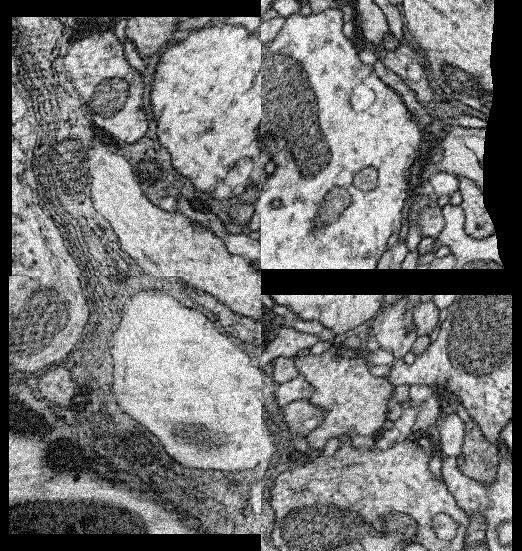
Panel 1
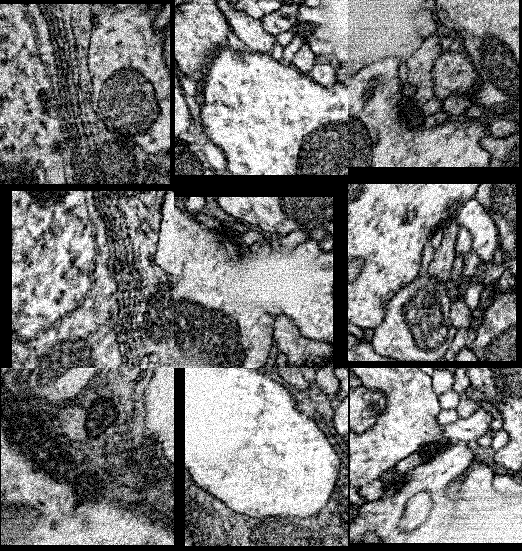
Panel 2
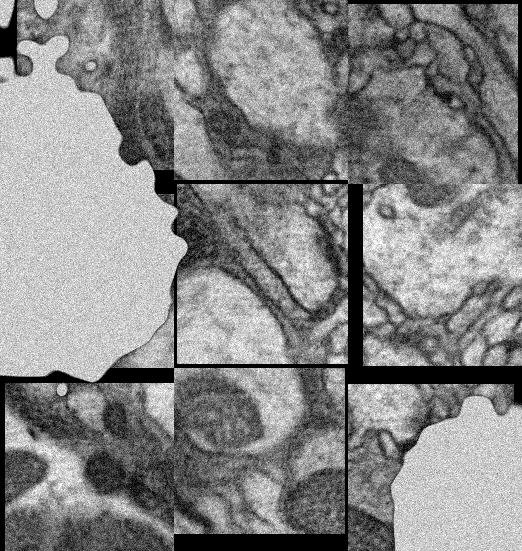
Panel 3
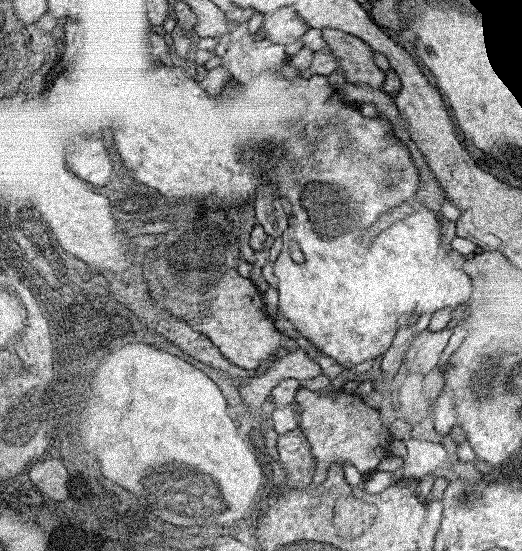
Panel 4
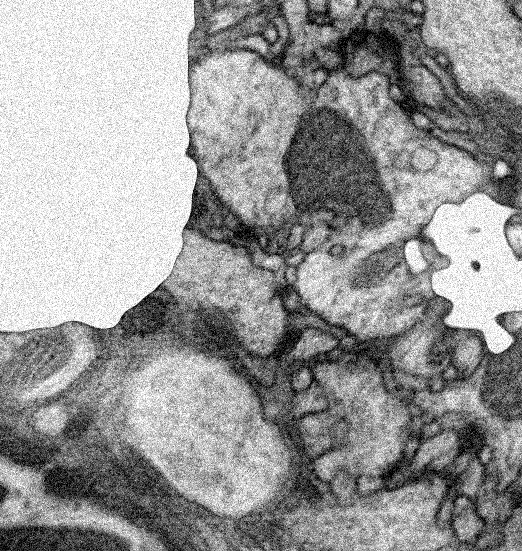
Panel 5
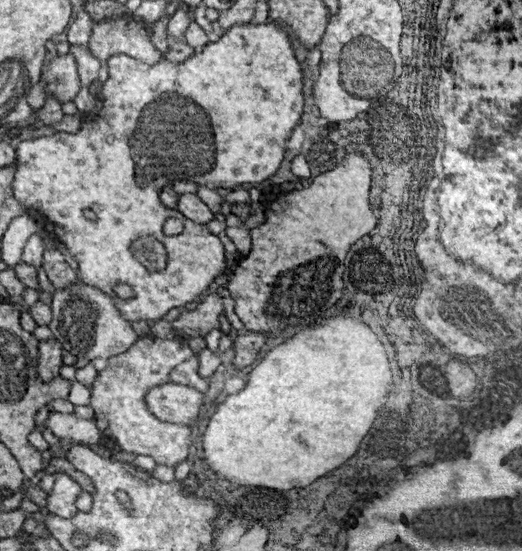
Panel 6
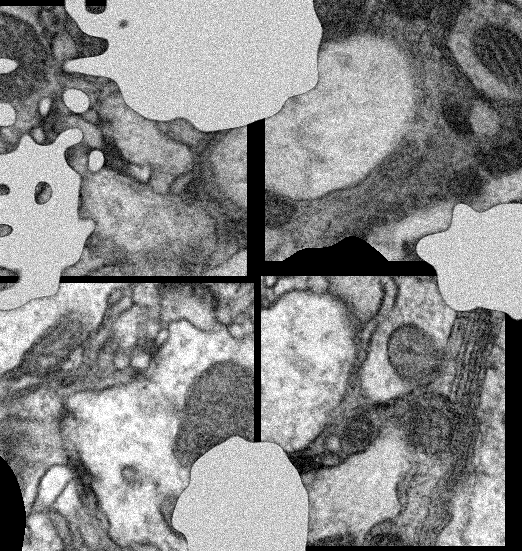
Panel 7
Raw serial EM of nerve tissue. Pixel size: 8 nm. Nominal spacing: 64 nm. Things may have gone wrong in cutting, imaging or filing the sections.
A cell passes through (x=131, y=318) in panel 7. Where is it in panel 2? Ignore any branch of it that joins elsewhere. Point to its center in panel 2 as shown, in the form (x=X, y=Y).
(x=452, y=72)

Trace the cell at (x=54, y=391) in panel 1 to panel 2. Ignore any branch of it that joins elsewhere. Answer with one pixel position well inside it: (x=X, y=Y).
(x=74, y=420)

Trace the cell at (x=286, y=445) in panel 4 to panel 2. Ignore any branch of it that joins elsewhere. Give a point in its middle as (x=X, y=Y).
(x=355, y=411)

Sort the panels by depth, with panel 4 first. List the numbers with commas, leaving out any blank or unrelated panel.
4, 3, 1, 5, 7, 6, 2

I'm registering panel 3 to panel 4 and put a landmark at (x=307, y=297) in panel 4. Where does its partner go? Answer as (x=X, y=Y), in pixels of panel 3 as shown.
(x=386, y=246)

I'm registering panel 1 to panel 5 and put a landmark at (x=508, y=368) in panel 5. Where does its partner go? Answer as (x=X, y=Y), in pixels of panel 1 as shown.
(x=468, y=326)

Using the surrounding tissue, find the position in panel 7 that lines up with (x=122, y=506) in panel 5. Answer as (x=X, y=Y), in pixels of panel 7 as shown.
(x=411, y=206)

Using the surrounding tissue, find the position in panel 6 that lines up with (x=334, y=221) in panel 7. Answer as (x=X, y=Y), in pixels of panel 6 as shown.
(x=329, y=504)

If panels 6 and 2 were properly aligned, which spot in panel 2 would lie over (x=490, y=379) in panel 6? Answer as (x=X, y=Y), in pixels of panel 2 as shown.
(x=41, y=430)

